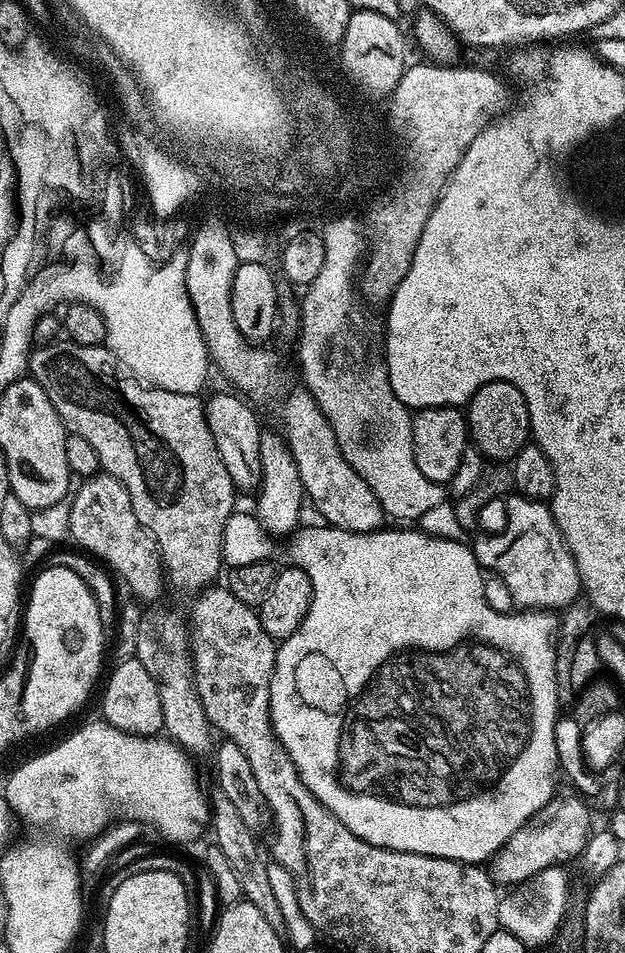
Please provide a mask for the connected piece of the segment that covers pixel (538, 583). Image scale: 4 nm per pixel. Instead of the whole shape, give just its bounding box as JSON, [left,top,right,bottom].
[474,494,581,610]

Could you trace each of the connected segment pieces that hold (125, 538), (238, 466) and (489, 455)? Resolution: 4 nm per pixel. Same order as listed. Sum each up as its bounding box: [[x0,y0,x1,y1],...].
[[71,474,166,600],[204,391,262,494],[466,380,530,462]]

